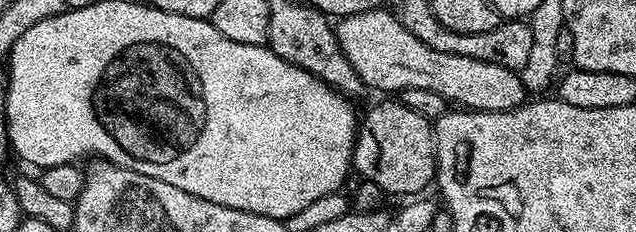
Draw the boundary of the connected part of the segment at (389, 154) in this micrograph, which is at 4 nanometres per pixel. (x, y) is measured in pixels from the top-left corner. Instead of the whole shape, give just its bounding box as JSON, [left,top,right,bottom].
[353,99,435,195]

